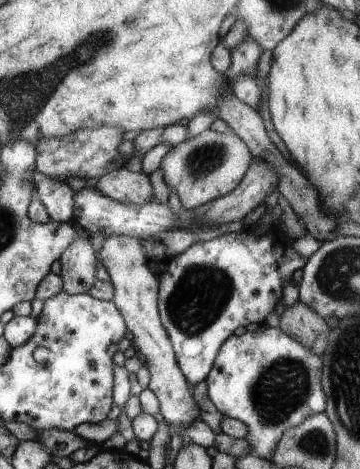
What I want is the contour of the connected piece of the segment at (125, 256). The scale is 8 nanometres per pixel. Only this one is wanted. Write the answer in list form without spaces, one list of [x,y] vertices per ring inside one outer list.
[[[113,235],[104,239],[100,250],[95,250],[99,262],[103,264],[113,284],[113,302],[122,311],[125,324],[133,334],[132,346],[143,364],[149,369],[150,382],[148,387],[159,398],[161,414],[171,431],[177,426],[189,428],[193,421],[199,419],[195,416],[193,399],[193,386],[186,379],[181,367],[178,365],[174,345],[163,326],[161,311],[158,307],[159,277],[149,266],[147,252],[143,250],[143,238],[137,236]]]

